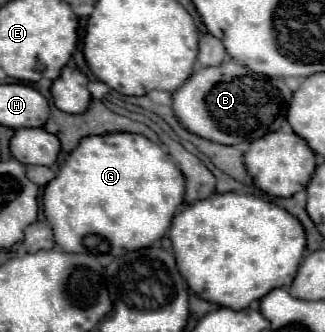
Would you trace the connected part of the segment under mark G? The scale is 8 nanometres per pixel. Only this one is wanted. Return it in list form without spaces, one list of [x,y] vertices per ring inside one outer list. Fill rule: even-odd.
[[[107,133],[99,137],[85,137],[69,159],[61,165],[57,177],[43,191],[43,211],[47,223],[53,229],[55,243],[67,253],[83,251],[85,235],[99,235],[107,239],[110,253],[120,256],[124,253],[149,247],[161,239],[171,225],[177,207],[183,203],[185,177],[173,163],[173,157],[165,153],[157,143],[143,135],[133,133]]]

